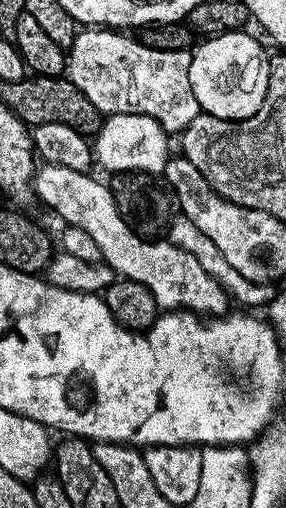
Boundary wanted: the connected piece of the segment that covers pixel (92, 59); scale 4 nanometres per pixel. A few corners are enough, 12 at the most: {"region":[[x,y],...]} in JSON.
{"region":[[84,27],[66,76],[101,115],[169,135],[202,112],[192,53]]}

